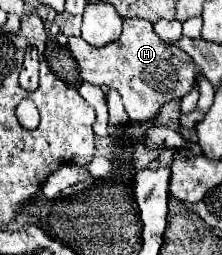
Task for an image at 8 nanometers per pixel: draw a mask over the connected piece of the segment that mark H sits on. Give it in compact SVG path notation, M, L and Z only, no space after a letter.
M125 19L119 39L105 47L91 47L81 37L69 39L69 49L79 63L81 77L91 85L107 85L121 93L125 111L133 121L149 121L171 99L185 97L197 77L193 59L175 45L165 43L147 19Z

